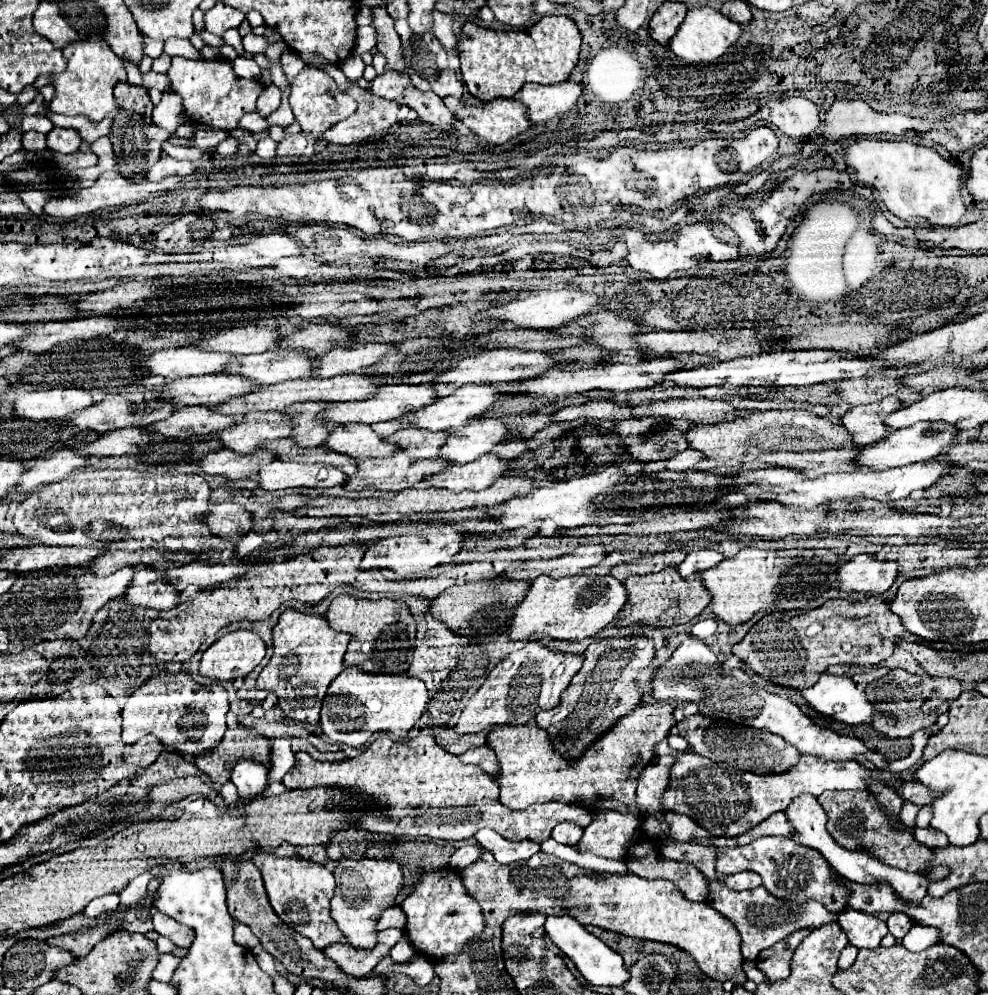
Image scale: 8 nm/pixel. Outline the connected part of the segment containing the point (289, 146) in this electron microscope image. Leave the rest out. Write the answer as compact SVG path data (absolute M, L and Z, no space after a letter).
M298 133L298 135L290 135L290 137L284 137L280 143L278 143L278 151L276 155L278 157L304 157L304 159L310 159L314 155L314 139L304 135L304 133Z

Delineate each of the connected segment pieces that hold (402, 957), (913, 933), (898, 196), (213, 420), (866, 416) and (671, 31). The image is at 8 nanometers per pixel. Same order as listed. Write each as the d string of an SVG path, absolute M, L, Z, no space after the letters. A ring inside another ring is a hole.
M400 939L394 947L392 947L392 951L390 951L390 957L394 959L394 963L406 963L406 961L410 961L412 959L412 955L414 955L414 947L412 947L412 943L408 943L408 939Z
M914 925L906 937L902 939L902 945L908 949L908 951L924 951L928 949L930 945L938 943L938 931L934 927L920 927L920 925Z
M858 139L846 147L846 163L856 169L860 183L874 187L886 209L910 227L958 227L966 211L960 195L964 171L956 163L948 163L930 147L908 141Z
M204 405L176 407L176 411L168 419L148 425L144 429L144 433L160 433L160 435L172 437L172 439L188 439L192 435L218 433L224 427L230 427L234 423L236 423L234 417L220 415L216 411L210 411Z
M886 397L874 405L852 407L840 417L840 425L852 433L852 443L856 447L876 443L876 439L884 439L884 435L890 433L884 427L884 417L898 409L898 405L900 401L896 397Z
M662 3L660 9L652 15L650 19L650 27L648 33L652 35L652 39L660 45L668 45L672 35L676 35L676 27L680 27L680 23L686 17L686 5L684 3Z

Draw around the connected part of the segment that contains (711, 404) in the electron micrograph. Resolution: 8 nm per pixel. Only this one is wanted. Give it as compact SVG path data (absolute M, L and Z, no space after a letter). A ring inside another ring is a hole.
M672 399L638 405L632 409L632 417L634 419L668 417L668 419L686 419L694 425L716 425L724 419L738 417L738 413L732 409L730 403L718 399Z

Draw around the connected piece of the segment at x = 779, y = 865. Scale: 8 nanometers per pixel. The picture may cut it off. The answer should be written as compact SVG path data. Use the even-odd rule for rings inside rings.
M760 837L748 845L740 845L734 849L720 847L716 849L716 871L726 875L740 873L740 871L754 871L762 877L762 885L774 897L794 901L794 903L816 899L834 913L840 913L846 909L846 901L850 895L846 887L832 881L828 861L816 849L804 847L786 837Z

